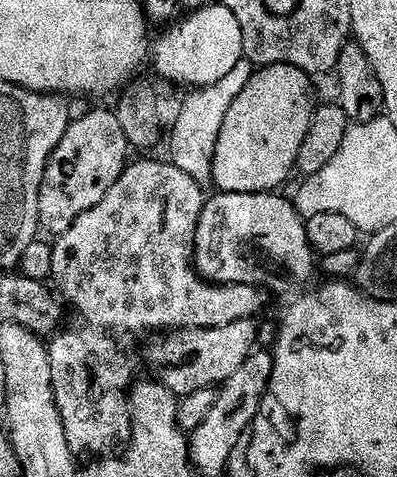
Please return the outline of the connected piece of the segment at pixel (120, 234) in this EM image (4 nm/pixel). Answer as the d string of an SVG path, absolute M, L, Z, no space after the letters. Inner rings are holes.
M168 160L136 161L126 165L115 187L111 187L111 191L107 191L107 195L103 195L103 199L95 203L91 211L83 211L83 215L73 221L71 228L60 234L51 245L51 277L53 281L57 280L56 292L81 320L70 329L62 328L47 345L55 403L63 419L67 443L75 455L105 453L120 441L122 444L132 430L131 390L135 384L133 357L121 346L120 337L128 333L157 335L162 331L180 329L222 328L236 320L256 318L257 312L265 305L266 290L256 285L214 284L205 290L206 282L199 279L193 260L195 186L191 175L179 171L179 167Z

